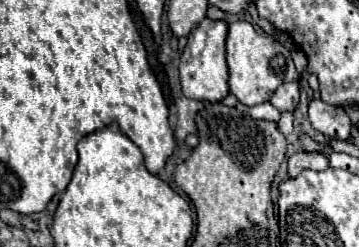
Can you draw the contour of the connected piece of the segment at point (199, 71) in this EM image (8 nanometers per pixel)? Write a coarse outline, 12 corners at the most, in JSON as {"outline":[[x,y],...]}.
{"outline":[[204,18],[201,52],[191,51],[180,58],[188,98],[220,102],[228,94],[224,20]]}

